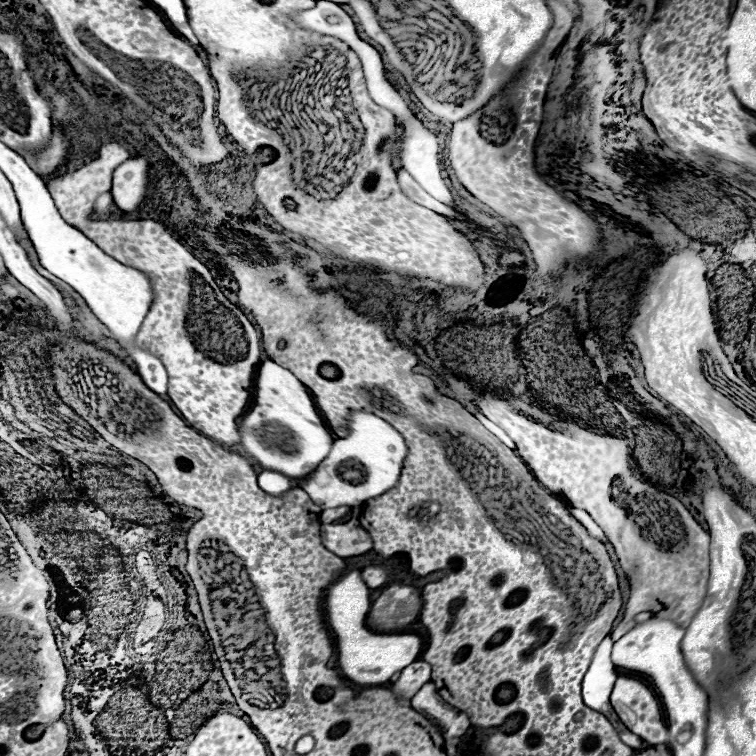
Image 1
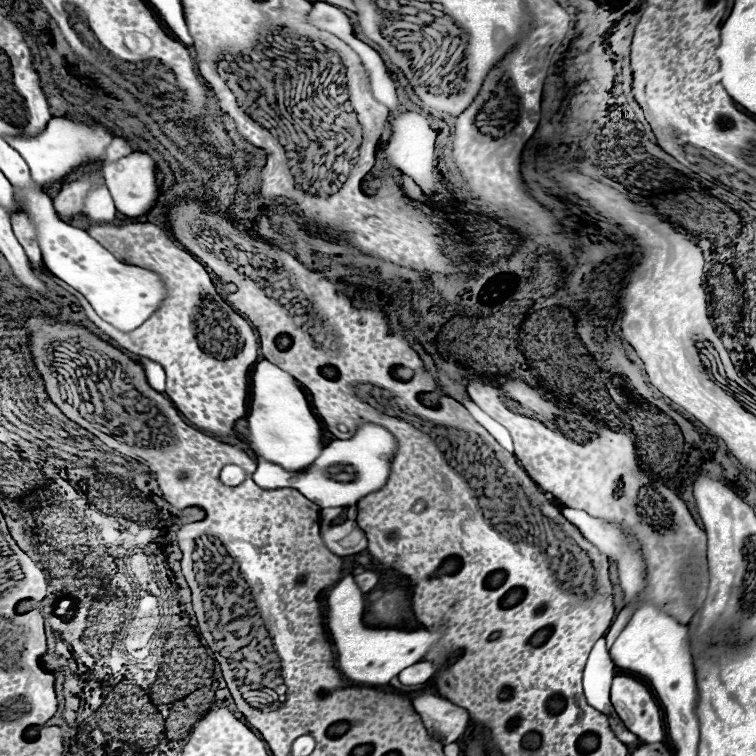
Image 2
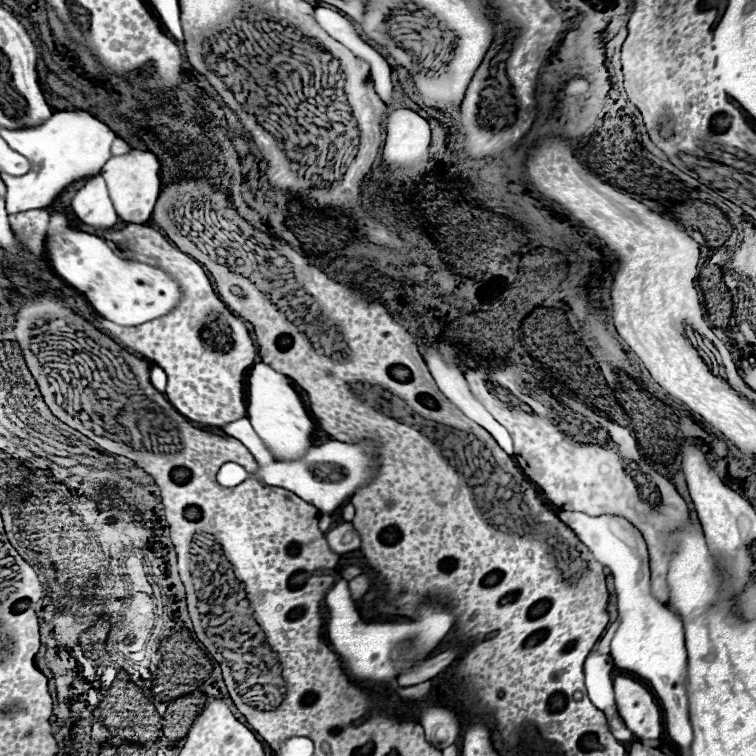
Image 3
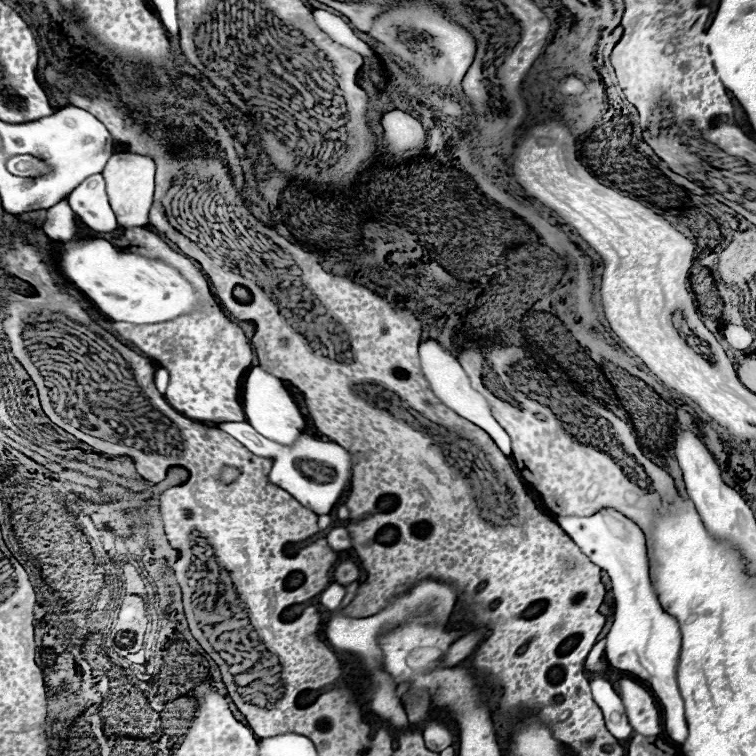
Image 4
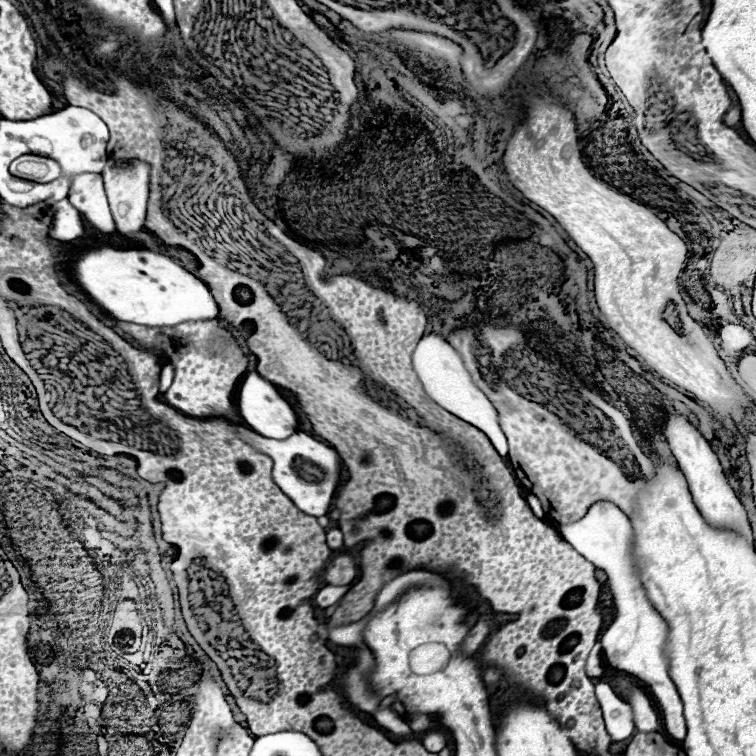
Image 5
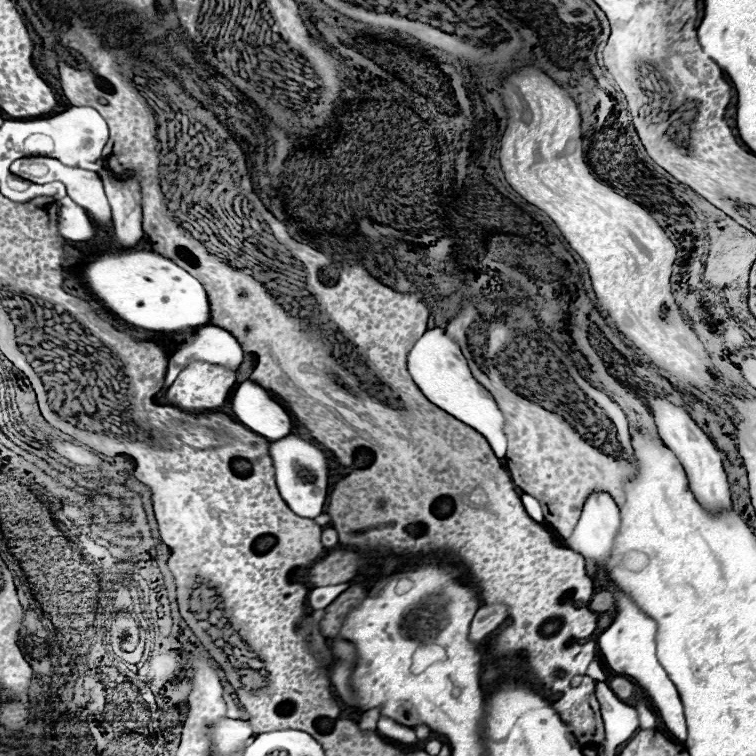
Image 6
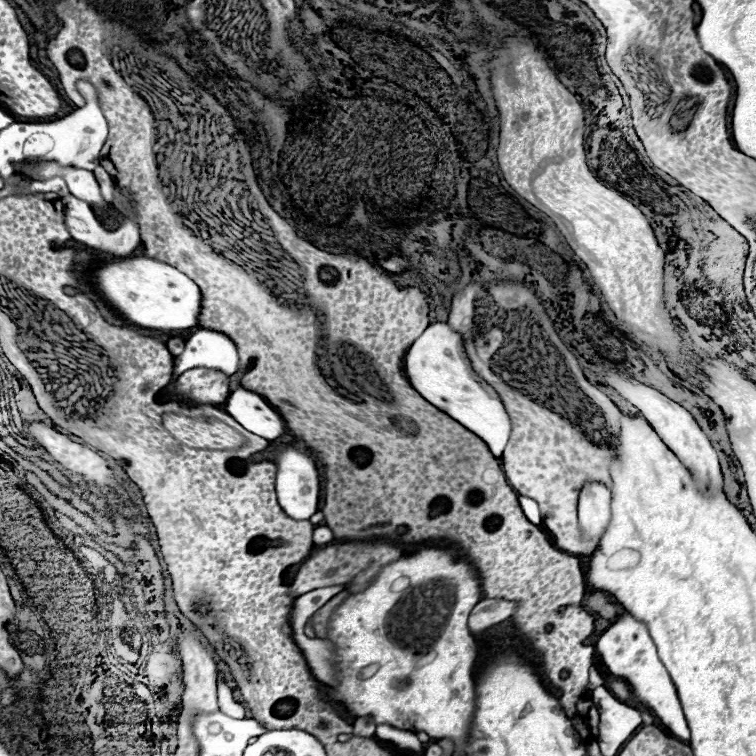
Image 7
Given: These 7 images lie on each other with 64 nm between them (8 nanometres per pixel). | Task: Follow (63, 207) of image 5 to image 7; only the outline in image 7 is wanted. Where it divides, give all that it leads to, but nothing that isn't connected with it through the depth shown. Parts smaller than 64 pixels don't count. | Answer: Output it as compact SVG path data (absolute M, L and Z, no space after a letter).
M66 196L62 202L66 204L66 226L74 240L116 258L132 256L138 248L140 232L132 218L120 214L120 226L116 230L108 230L96 218L90 204L84 204L74 196Z

